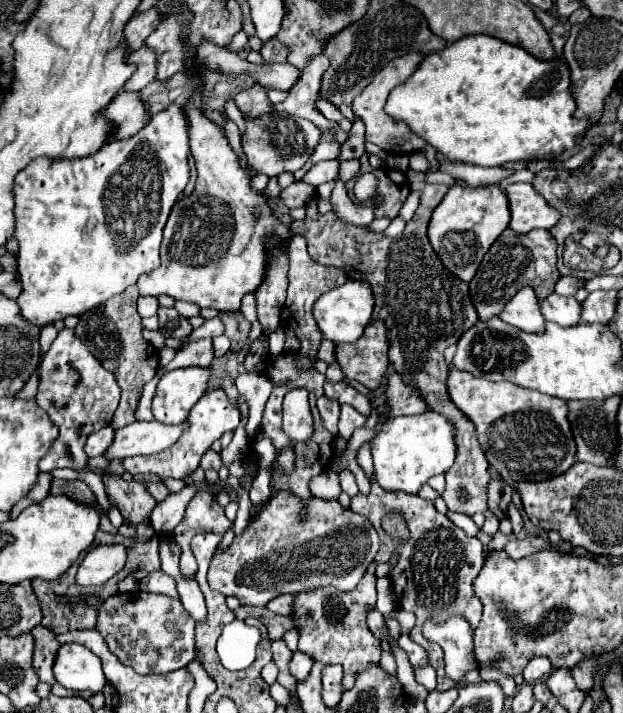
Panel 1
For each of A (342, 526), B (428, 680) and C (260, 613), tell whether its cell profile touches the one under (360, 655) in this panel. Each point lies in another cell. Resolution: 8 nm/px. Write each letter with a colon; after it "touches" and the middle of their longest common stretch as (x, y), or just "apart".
A: touches (333, 586)
B: apart
C: touches (292, 619)

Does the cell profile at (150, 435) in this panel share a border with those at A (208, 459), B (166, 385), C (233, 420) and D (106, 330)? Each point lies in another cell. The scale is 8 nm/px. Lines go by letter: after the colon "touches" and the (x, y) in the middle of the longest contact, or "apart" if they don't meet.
A: apart
B: touches (167, 424)
C: touches (159, 450)
D: touches (124, 426)

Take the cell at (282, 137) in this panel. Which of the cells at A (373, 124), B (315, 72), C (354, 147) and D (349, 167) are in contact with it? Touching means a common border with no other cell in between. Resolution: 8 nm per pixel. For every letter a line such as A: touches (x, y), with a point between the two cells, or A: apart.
A: apart
B: touches (301, 117)
C: apart
D: apart

